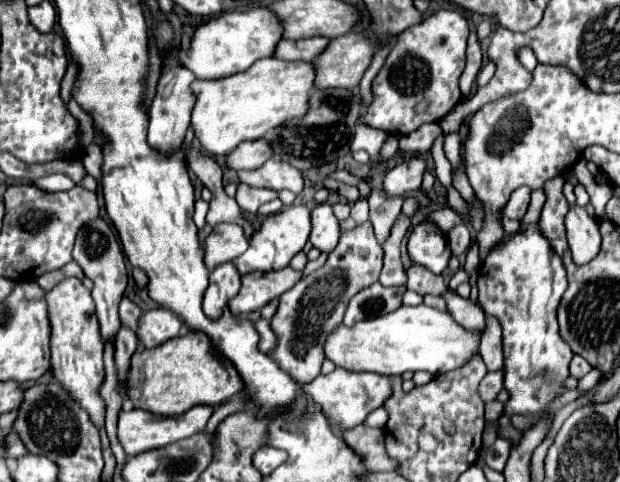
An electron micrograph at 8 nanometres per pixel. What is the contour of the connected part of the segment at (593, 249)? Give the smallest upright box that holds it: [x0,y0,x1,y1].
[565,206,601,264]

